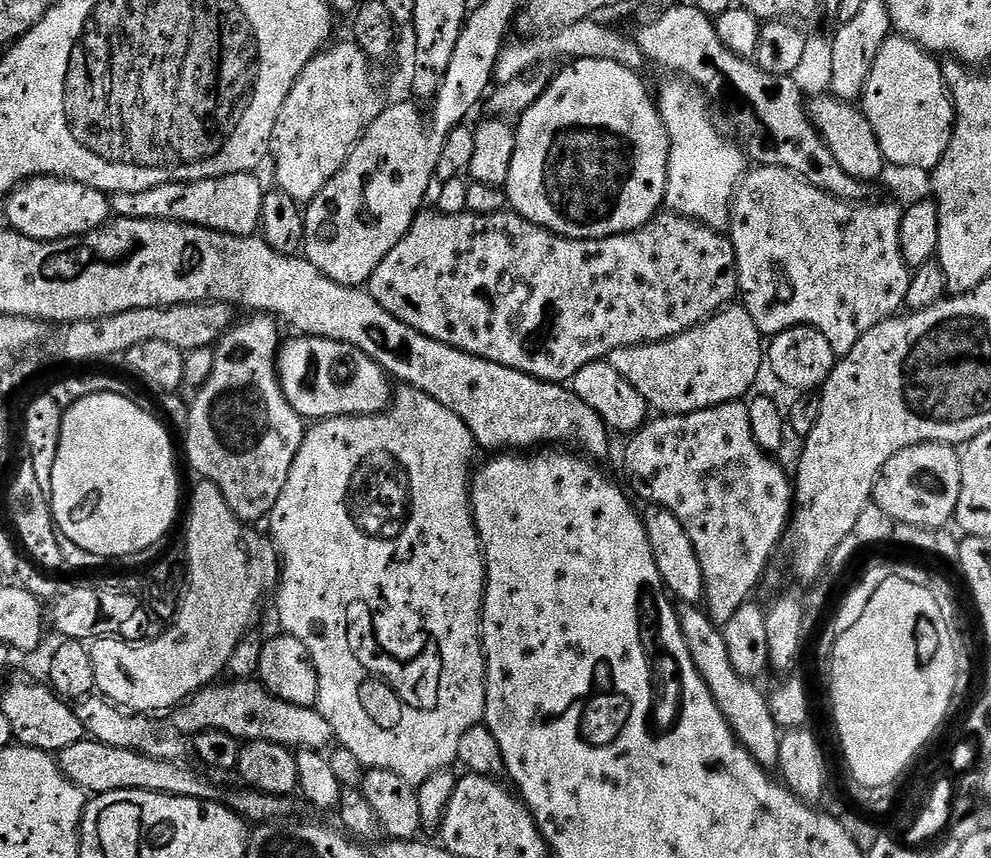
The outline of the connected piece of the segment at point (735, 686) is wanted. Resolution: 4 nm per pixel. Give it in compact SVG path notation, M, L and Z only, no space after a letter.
M681 603L678 615L680 629L686 638L686 646L694 658L694 666L706 682L718 710L722 710L736 740L763 768L779 769L778 750L782 729L778 726L778 722L774 722L774 714L770 714L765 689L760 689L756 680L748 680L738 674L738 670L730 662L730 653L726 647L726 638L721 625L717 624L703 607Z

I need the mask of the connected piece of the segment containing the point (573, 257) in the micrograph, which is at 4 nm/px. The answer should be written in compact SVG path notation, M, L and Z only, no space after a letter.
M421 210L416 215L402 242L398 242L398 246L394 246L394 250L390 250L386 258L382 258L378 270L374 270L374 274L367 282L367 292L375 298L378 306L390 310L394 318L406 322L406 326L418 330L426 338L434 338L446 346L454 346L466 354L513 368L549 384L563 385L565 382L570 382L578 374L578 370L582 370L582 366L593 364L595 360L603 360L619 348L632 348L636 344L656 344L660 340L674 338L698 326L721 308L728 307L738 296L740 283L731 239L723 231L708 228L697 220L679 216L677 212L671 210L661 211L652 217L652 221L643 224L634 232L624 232L621 236L607 236L601 240L572 240L568 236L559 236L549 228L538 226L511 210L498 214L474 214L469 211L446 214L439 210L428 211Z

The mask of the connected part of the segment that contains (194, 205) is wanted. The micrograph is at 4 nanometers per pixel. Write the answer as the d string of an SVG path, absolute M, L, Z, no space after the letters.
M239 172L209 180L163 184L141 192L117 192L111 197L110 208L117 217L125 220L175 220L231 236L251 236L260 228L266 191L258 177L250 172Z

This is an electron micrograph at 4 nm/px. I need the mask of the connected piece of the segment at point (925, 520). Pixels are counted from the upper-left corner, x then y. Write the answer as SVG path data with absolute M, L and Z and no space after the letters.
M915 444L894 454L894 458L882 466L872 500L875 507L881 508L896 524L943 529L956 515L961 490L960 452L950 444Z

